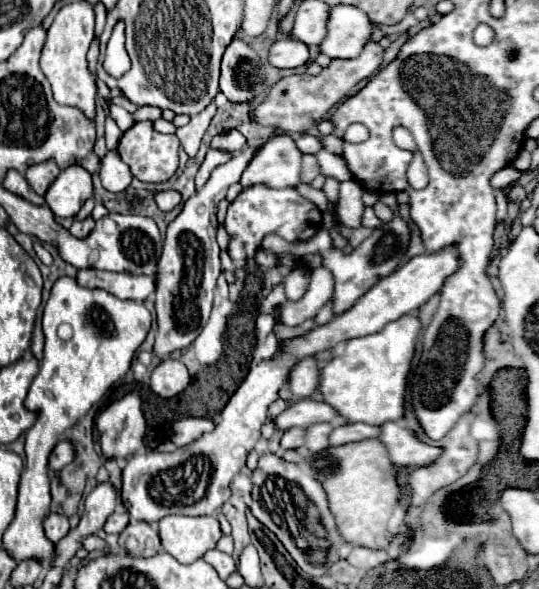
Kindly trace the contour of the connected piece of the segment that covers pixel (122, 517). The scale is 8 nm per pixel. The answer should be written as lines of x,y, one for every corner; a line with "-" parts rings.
115,510
111,516
109,516
109,520
105,522
105,532
107,534
119,534
119,532
123,532
123,528
127,526
127,522
129,522
129,514
125,512
125,510

